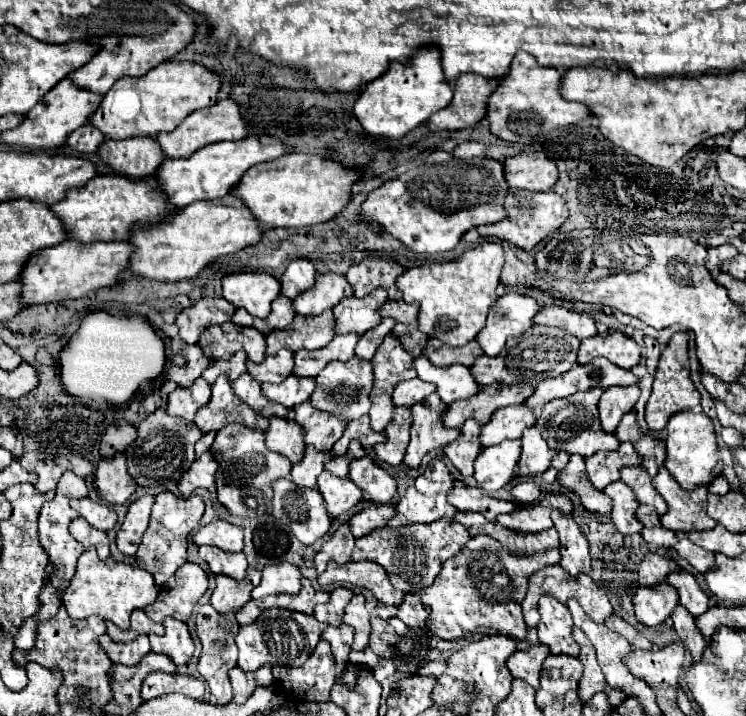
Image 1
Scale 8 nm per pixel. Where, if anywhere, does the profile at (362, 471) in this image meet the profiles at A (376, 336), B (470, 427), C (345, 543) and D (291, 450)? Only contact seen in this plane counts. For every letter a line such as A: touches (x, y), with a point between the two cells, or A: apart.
A: apart
B: apart
C: apart
D: apart

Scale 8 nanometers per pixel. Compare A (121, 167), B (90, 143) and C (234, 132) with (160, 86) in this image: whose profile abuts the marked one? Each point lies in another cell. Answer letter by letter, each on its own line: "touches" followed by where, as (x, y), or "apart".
A: touches (131, 137)
B: touches (98, 129)
C: touches (188, 115)

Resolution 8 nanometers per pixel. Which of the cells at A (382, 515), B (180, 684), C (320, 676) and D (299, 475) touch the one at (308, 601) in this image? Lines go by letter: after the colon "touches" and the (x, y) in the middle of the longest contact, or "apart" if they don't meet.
A: apart
B: apart
C: apart
D: apart

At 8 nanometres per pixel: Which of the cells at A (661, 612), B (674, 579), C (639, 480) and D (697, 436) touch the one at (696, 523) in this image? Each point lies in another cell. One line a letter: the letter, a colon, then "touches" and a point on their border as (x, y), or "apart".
A: apart
B: apart
C: touches (661, 497)
D: touches (678, 483)

